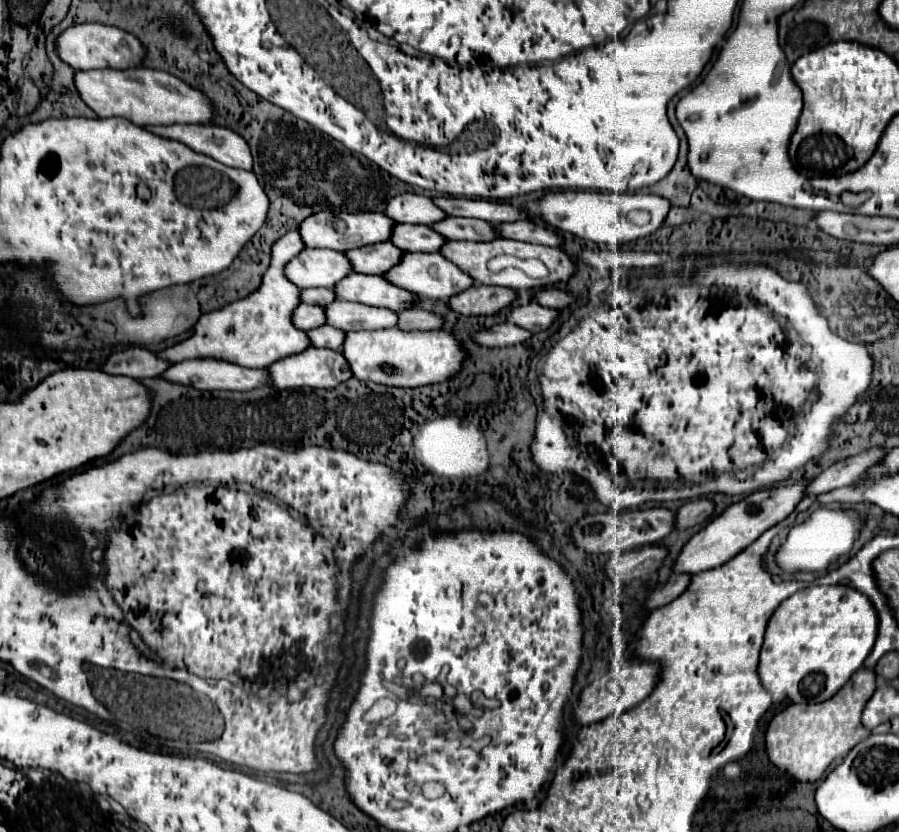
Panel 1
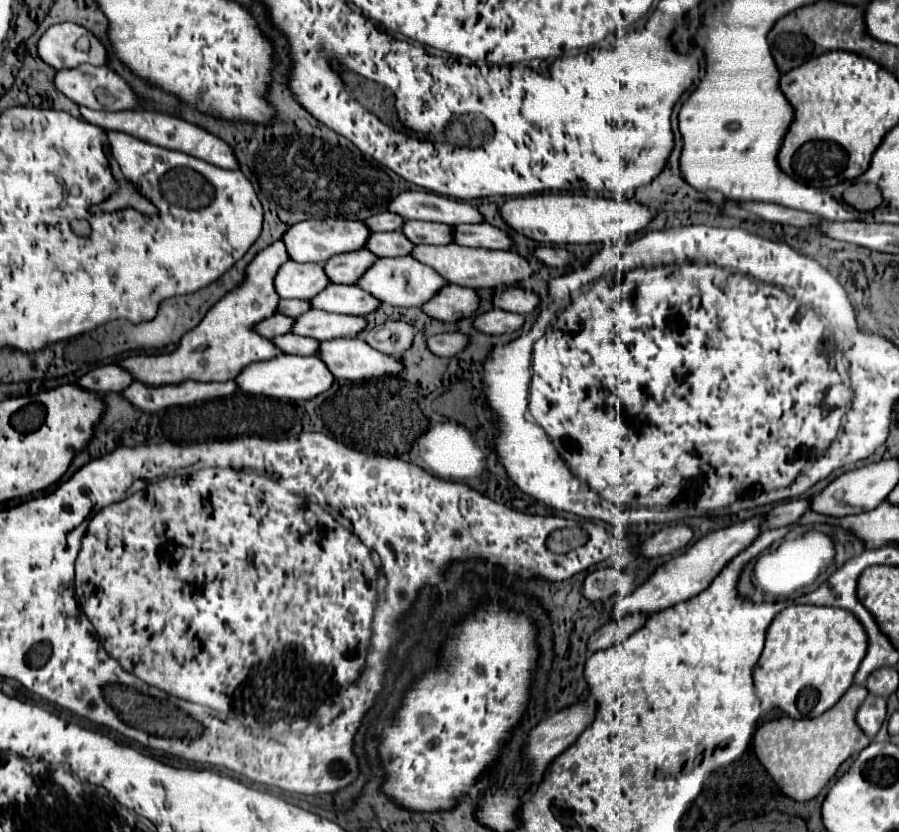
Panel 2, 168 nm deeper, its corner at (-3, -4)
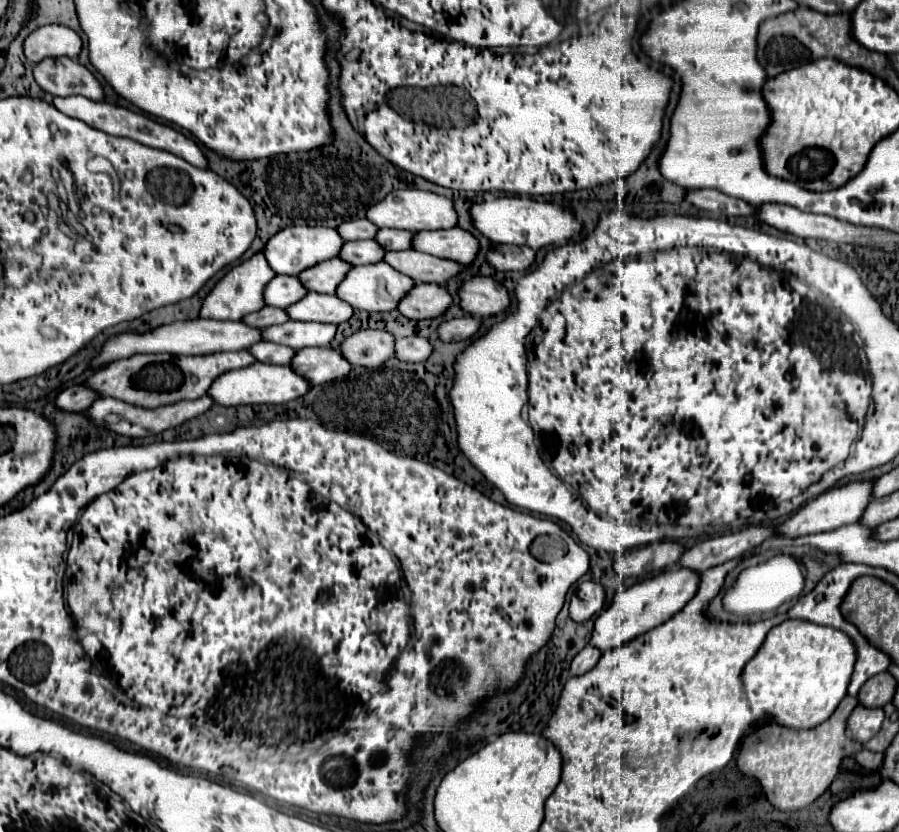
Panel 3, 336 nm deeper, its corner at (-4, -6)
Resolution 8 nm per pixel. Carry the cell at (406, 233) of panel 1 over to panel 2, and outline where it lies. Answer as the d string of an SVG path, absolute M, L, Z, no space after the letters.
M403 231L393 233L373 233L367 241L367 249L373 251L379 257L399 257L399 255L411 255L415 249L415 243L411 243Z

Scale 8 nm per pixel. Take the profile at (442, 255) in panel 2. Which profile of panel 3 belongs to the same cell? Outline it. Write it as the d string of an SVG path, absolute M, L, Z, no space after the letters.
M414 249L408 251L388 251L382 259L392 269L412 277L420 283L438 283L444 285L452 275L460 273L462 265L456 265L452 261L428 257L426 253L416 253Z

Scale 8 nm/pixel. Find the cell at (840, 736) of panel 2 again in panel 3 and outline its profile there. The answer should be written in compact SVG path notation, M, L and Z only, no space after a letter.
M844 697L836 707L836 713L818 725L816 729L784 729L782 725L764 725L758 731L752 731L740 747L738 753L738 769L742 775L758 779L768 803L778 811L798 811L816 801L838 775L840 761L846 755L854 755L863 745L852 741L846 733L846 721L852 709L858 705L856 697Z

